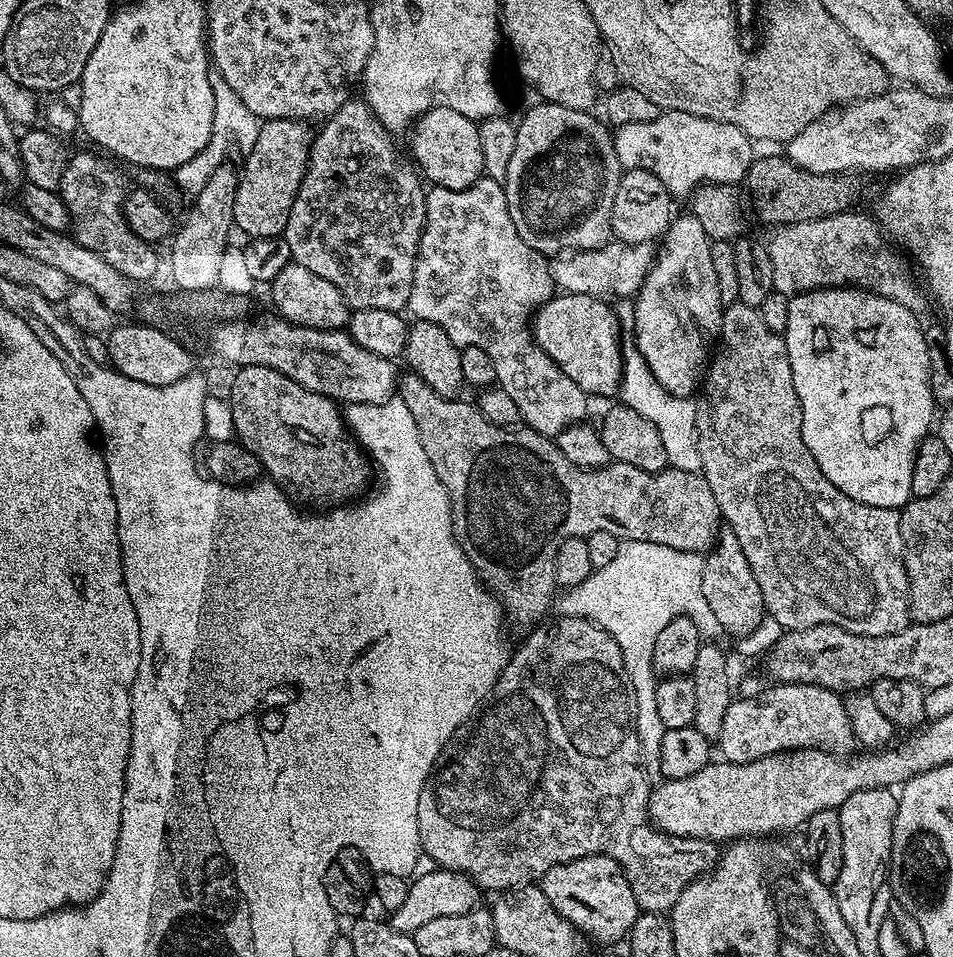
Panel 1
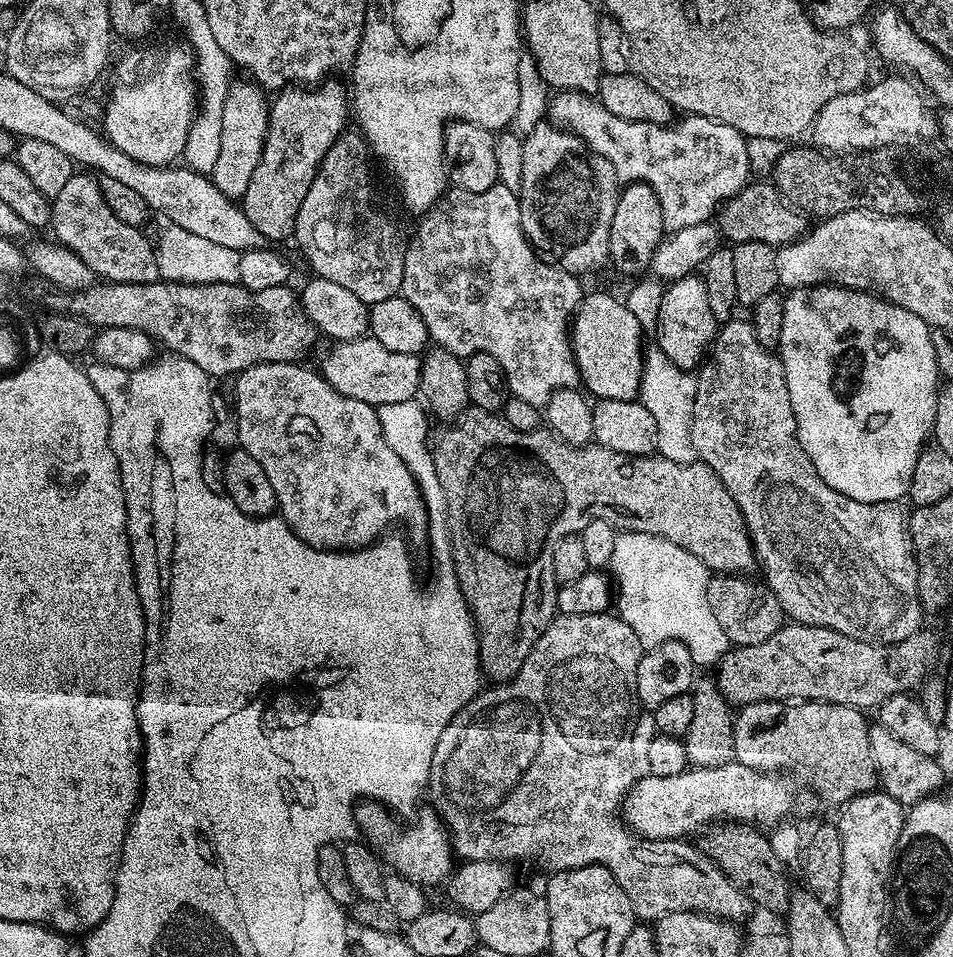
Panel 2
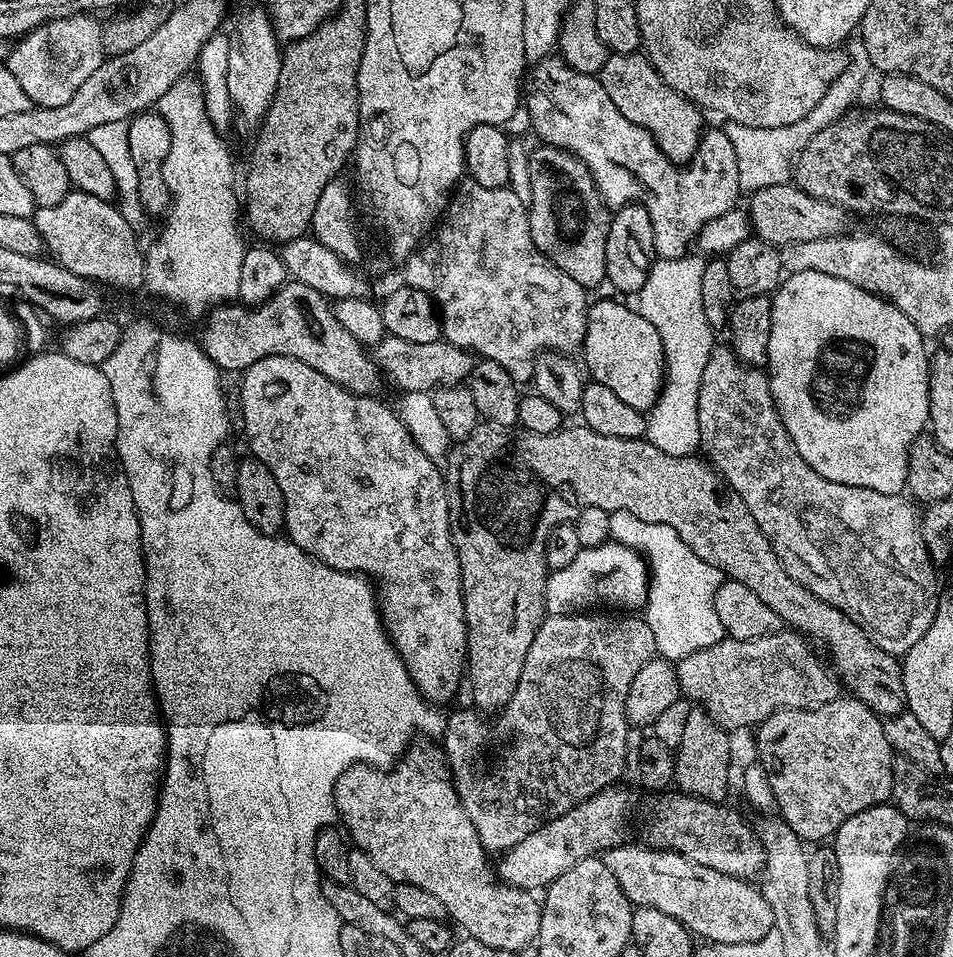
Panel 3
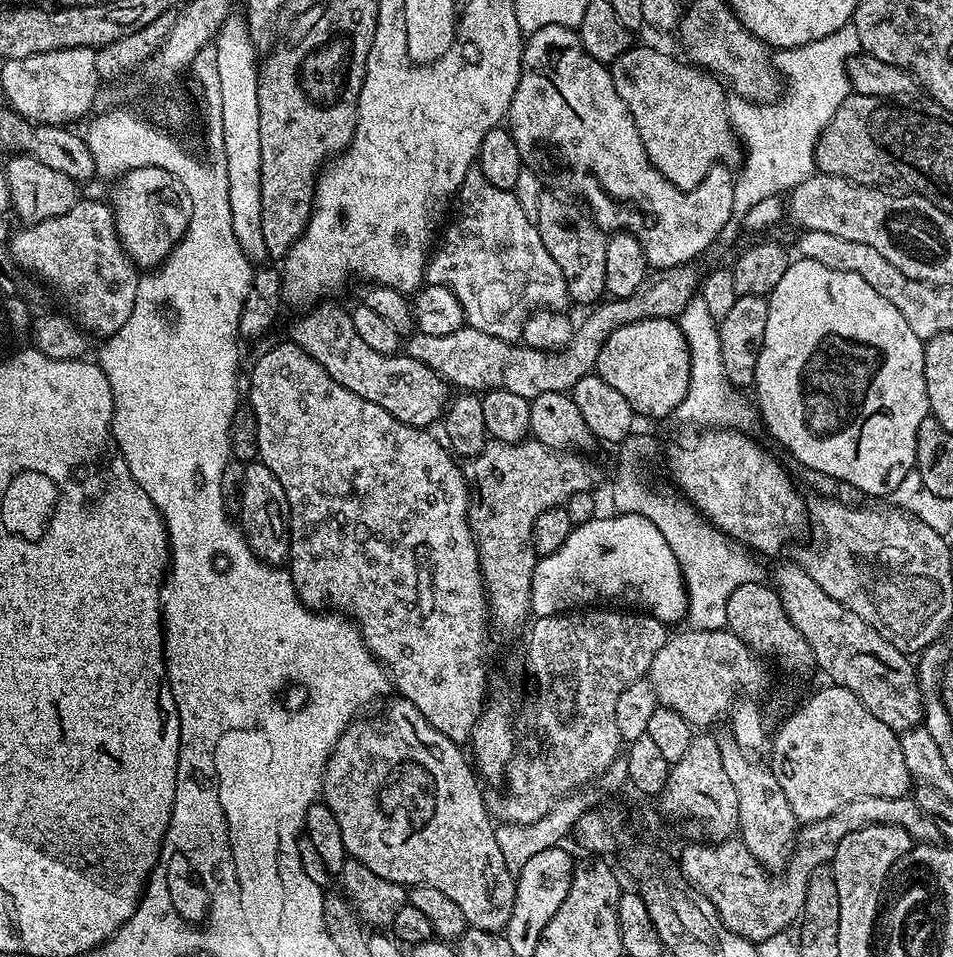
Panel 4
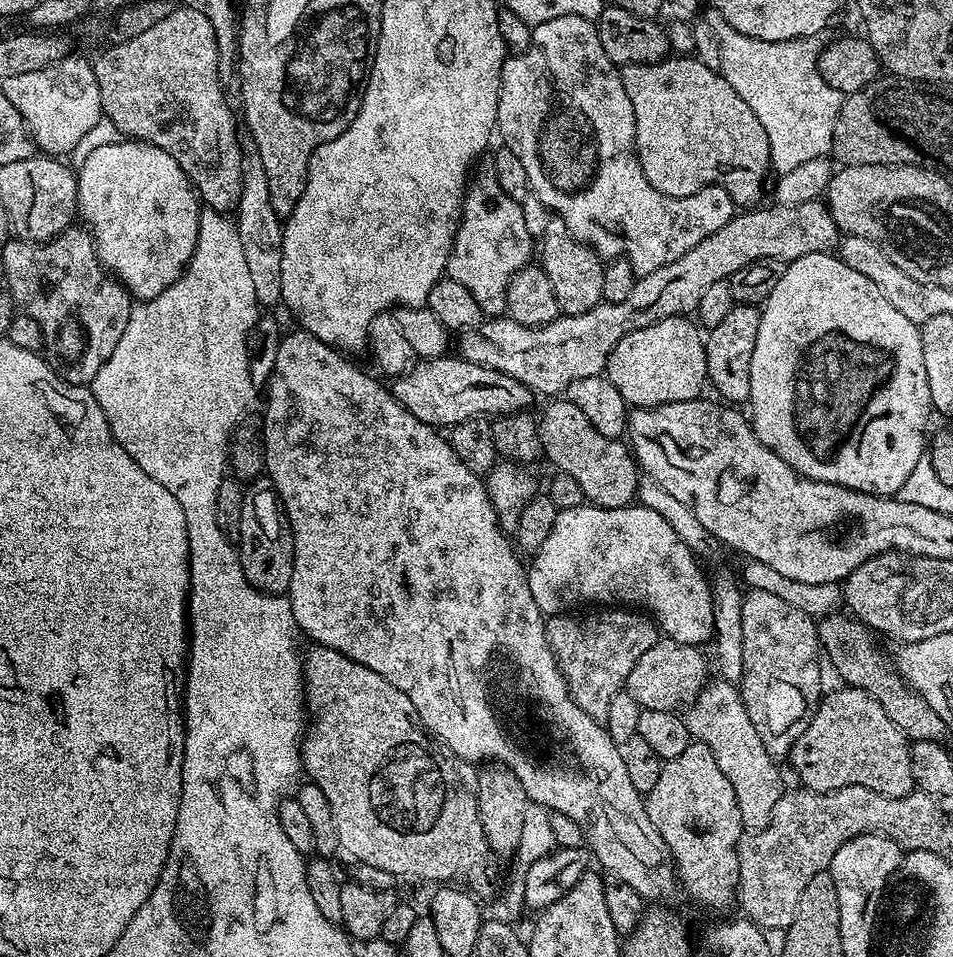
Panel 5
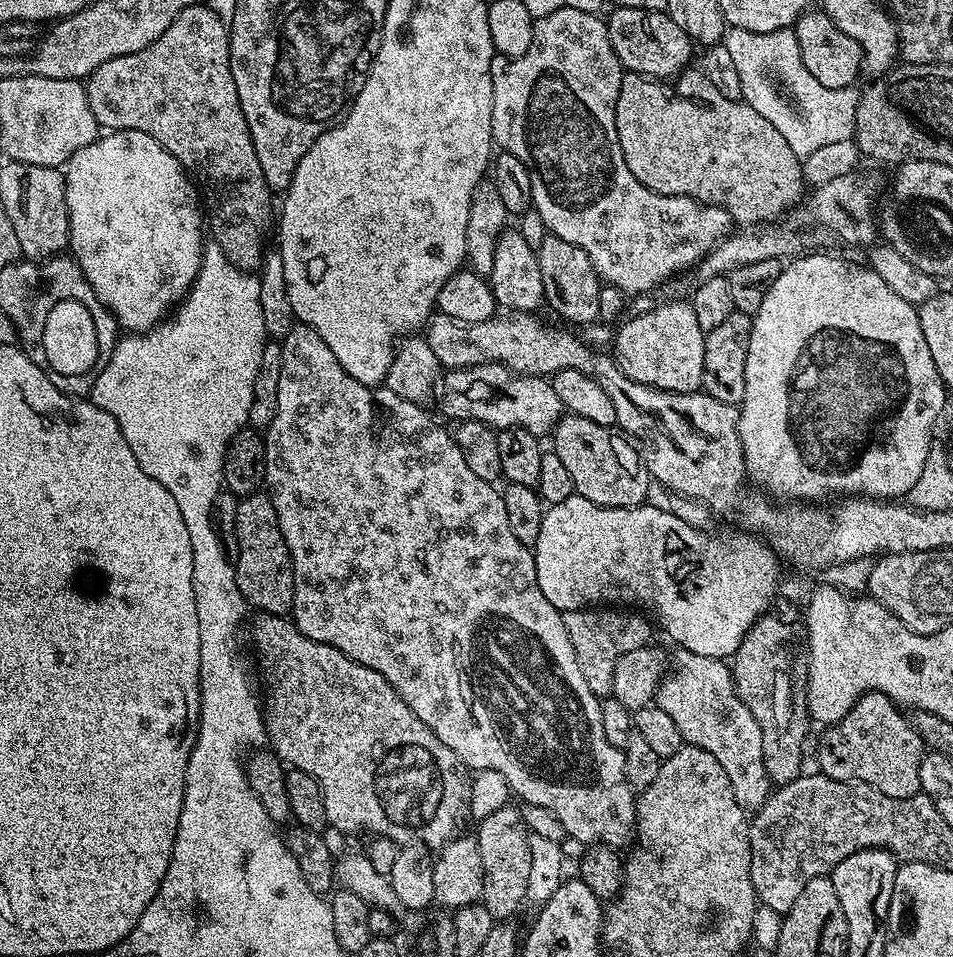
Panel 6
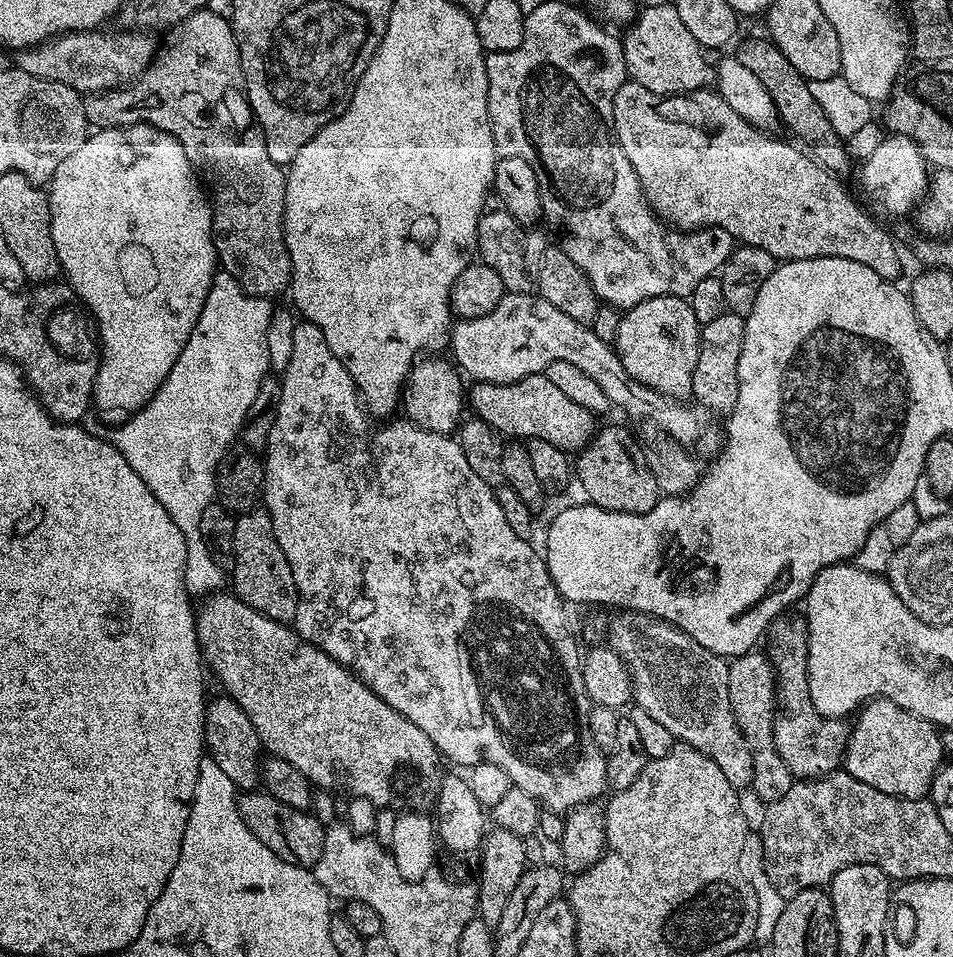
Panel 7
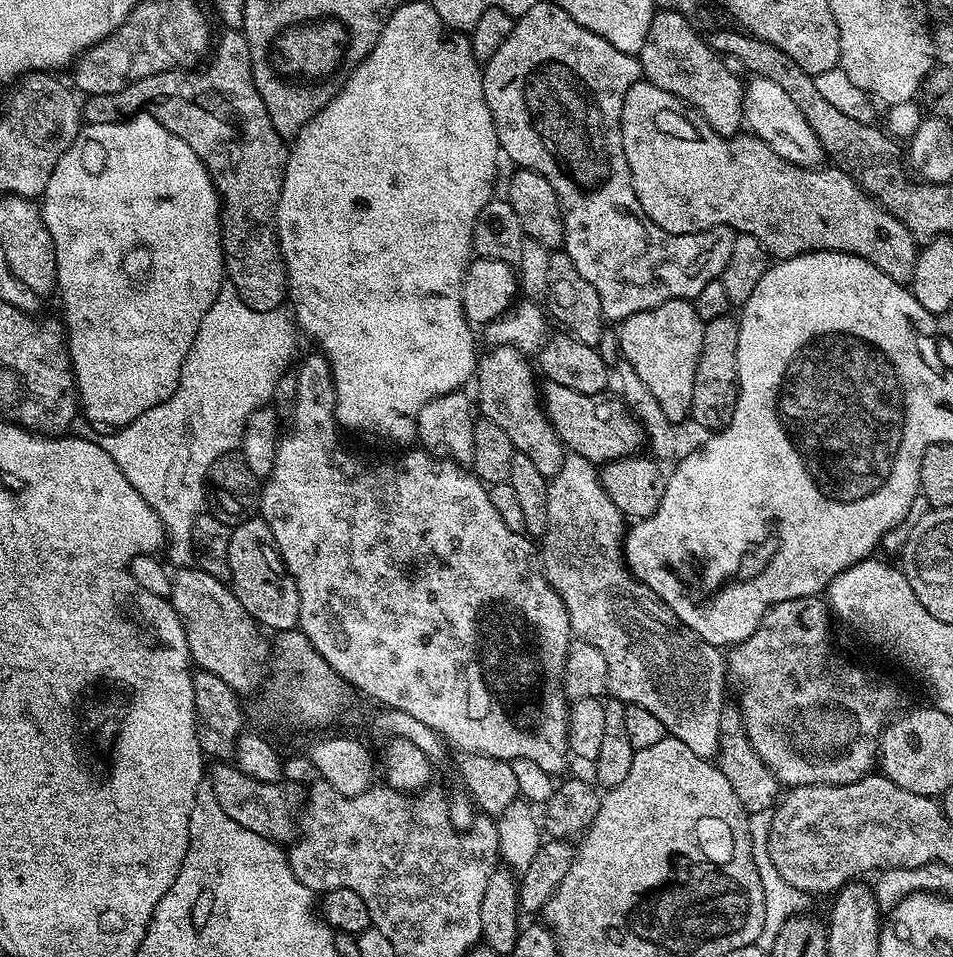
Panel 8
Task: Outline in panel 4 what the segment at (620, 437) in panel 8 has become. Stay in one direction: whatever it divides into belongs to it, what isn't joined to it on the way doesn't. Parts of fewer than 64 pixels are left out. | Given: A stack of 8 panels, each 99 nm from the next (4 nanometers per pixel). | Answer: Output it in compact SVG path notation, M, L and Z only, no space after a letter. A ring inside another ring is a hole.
M321 302L297 315L300 317L292 324L291 343L306 350L306 354L310 354L334 382L366 398L366 402L382 406L382 410L394 414L398 422L423 429L437 423L450 400L450 388L445 380L413 356L383 356L378 350L366 346L354 330L351 311L332 303Z

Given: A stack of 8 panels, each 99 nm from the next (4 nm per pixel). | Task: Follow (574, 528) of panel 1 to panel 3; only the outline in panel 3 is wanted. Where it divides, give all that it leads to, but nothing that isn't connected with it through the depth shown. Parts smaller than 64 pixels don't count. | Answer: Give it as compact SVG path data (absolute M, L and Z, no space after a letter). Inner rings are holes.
M480 426L477 427L475 432L469 434L465 440L459 441L455 445L456 449L453 447L447 453L447 455L449 454L448 465L443 465L442 475L445 484L448 485L450 534L452 535L454 550L456 551L458 566L460 567L460 585L464 595L464 624L468 628L466 684L467 687L468 684L472 687L473 701L471 700L471 703L481 713L495 714L499 712L501 708L506 706L506 702L510 702L510 698L514 698L514 690L518 690L518 678L522 678L522 666L526 666L526 654L530 650L530 642L534 642L534 634L538 634L538 630L542 626L546 615L544 599L546 598L546 582L548 581L548 573L550 571L546 562L546 538L550 538L550 530L554 530L554 526L559 524L575 521L576 515L583 508L589 508L590 506L598 506L607 512L626 510L638 518L642 518L644 522L658 522L678 530L682 542L686 542L686 546L690 546L690 550L694 550L694 554L698 554L698 558L702 558L704 562L710 562L712 566L719 568L727 579L742 582L742 586L748 587L749 590L754 590L754 594L758 594L758 598L762 598L762 602L766 602L766 606L770 606L770 610L774 610L774 614L778 614L780 621L787 625L789 629L803 634L809 641L815 642L817 645L825 644L828 647L829 654L832 655L832 660L830 659L831 667L834 669L837 677L843 682L847 691L848 688L852 691L849 693L855 699L861 700L864 704L868 705L881 718L897 716L899 712L905 711L906 690L904 689L904 669L901 661L893 653L878 647L876 641L860 625L854 623L846 614L842 614L842 610L830 606L830 602L822 602L822 598L818 598L818 594L814 594L802 581L790 578L790 574L786 574L786 566L780 561L778 554L774 554L774 546L770 546L766 534L762 534L762 530L758 526L754 514L750 514L746 502L742 502L742 498L735 494L728 494L728 497L724 500L723 494L720 493L720 488L722 489L721 477L707 459L701 458L701 460L696 460L697 457L695 455L671 456L666 454L666 450L660 448L659 443L645 438L639 440L610 438L606 434L598 434L594 430L590 430L586 426L579 427L568 428L568 426L564 426L558 432L534 434L533 432L525 432L523 430L505 430L499 426Z

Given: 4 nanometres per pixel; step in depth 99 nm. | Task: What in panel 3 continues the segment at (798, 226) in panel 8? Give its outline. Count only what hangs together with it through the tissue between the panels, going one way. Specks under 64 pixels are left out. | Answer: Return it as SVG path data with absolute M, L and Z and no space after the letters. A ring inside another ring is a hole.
M609 55L598 79L606 94L610 94L610 102L614 102L614 106L618 106L618 110L622 110L630 122L645 128L666 158L681 166L692 159L705 127L700 117L703 116L701 109L696 107L694 101L686 99L677 88L671 88L656 73L656 67L649 62L647 55Z

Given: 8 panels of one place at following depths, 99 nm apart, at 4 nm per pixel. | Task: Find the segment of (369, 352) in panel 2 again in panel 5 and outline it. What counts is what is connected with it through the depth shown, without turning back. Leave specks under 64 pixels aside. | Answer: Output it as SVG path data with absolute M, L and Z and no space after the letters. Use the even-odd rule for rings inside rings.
M814 199L800 202L798 205L782 205L773 203L772 208L756 206L751 210L744 210L741 214L733 215L722 230L710 234L710 238L702 238L694 250L686 250L682 258L674 258L674 262L666 262L666 266L658 266L650 274L639 277L630 290L630 295L623 302L598 303L586 314L574 314L573 316L558 315L555 320L540 327L528 327L509 319L507 315L495 318L481 319L475 328L461 331L460 349L458 355L461 360L469 360L475 364L483 364L486 368L493 368L499 372L505 372L510 378L522 382L529 392L539 394L544 398L552 398L563 393L570 386L570 382L578 382L578 378L590 378L599 376L605 371L608 363L608 355L634 330L642 330L642 326L650 326L654 322L662 322L662 318L671 316L691 317L696 311L698 302L702 302L702 293L714 282L719 280L731 280L733 274L742 270L742 266L750 266L750 262L759 260L782 260L791 262L802 258L811 252L827 252L835 249L838 244L838 229L834 218L828 213L827 203Z

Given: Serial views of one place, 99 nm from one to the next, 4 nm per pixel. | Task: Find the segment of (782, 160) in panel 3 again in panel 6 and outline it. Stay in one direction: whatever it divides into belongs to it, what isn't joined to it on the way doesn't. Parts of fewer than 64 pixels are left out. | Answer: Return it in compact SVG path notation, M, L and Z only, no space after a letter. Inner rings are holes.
M728 26L724 29L722 43L730 50L731 61L737 67L744 103L758 110L758 114L762 114L762 118L766 118L766 122L786 138L786 146L790 146L796 156L805 158L832 142L853 139L860 92L855 87L822 86L822 82L806 70L800 43L792 28L755 32ZM768 75L777 76L788 87L797 109L776 93L776 84Z

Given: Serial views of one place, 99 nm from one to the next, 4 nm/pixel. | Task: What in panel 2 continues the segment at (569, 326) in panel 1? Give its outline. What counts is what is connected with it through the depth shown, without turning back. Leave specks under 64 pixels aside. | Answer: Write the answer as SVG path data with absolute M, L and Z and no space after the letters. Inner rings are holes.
M592 292L581 299L576 314L570 321L572 356L576 360L579 383L593 392L596 400L634 400L640 395L645 353L640 352L642 329L638 318L629 310L627 303L608 292Z

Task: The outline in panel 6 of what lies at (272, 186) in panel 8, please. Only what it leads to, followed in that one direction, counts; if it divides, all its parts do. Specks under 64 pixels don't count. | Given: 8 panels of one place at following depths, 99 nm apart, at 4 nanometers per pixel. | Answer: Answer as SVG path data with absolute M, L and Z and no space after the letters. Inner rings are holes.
M207 3L190 6L178 13L162 36L144 50L102 62L88 75L84 89L90 110L94 110L94 118L101 129L145 132L180 160L185 172L190 174L202 193L211 239L234 266L256 270L266 251L264 235L274 224L274 193L262 174L262 166L258 166L250 126L246 126L246 118L238 102L238 90L234 86L234 74L230 74L229 35L229 25L224 24Z

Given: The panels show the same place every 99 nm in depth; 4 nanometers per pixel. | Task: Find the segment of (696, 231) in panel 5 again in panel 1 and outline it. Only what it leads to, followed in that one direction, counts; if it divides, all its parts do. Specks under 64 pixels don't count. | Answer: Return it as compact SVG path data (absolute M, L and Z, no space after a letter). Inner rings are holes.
M667 110L653 120L619 125L612 145L621 169L641 168L654 174L673 198L691 197L701 184L739 185L751 173L754 159L754 141L738 126Z

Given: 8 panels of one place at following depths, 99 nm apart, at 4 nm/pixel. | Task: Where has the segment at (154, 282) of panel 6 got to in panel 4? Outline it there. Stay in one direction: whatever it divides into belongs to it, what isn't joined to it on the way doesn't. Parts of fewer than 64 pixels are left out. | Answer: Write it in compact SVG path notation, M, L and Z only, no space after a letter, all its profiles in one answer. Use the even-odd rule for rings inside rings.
M130 168L121 176L124 177L117 182L116 193L110 199L116 218L116 233L133 264L151 270L170 255L186 234L192 213L190 194L186 194L186 186L164 168Z

